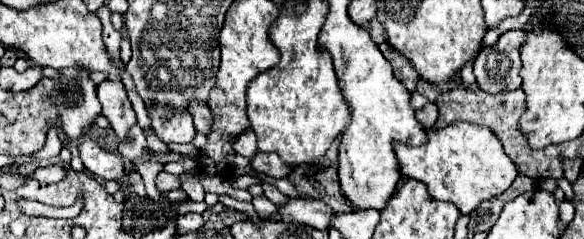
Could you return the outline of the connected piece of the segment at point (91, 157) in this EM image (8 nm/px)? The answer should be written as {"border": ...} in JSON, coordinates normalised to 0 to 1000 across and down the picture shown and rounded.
{"border":[[[151,577],[134,603],[134,628],[137,628],[137,661],[140,661],[144,695],[161,736],[171,736],[178,753],[205,753],[216,728],[205,644],[175,628],[164,594],[158,594]]]}

